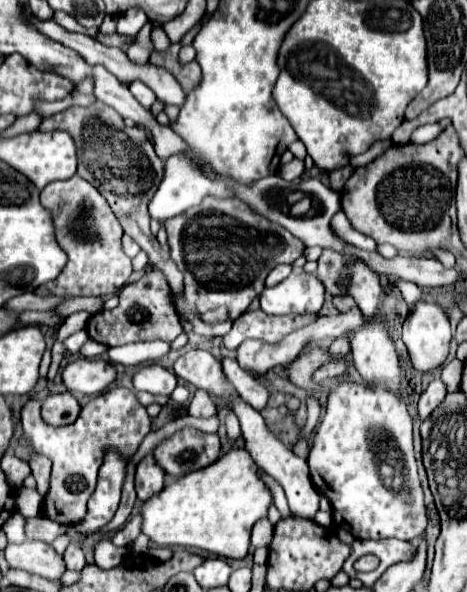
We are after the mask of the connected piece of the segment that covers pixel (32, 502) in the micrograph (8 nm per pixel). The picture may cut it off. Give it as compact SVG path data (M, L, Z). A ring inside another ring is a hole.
M23 487L19 493L17 493L17 511L25 518L36 517L41 510L41 495L33 489L27 489Z

